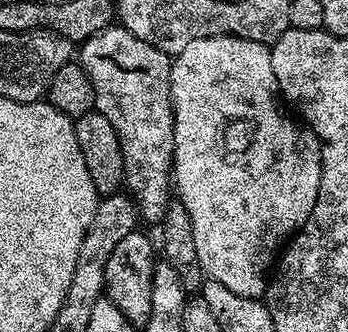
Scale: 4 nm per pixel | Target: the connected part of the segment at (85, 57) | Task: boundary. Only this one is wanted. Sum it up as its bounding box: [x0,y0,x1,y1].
[80,26,174,225]

